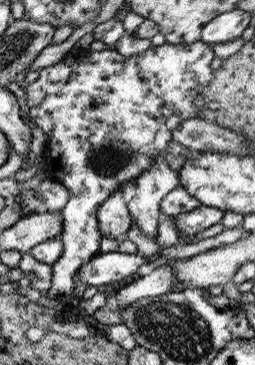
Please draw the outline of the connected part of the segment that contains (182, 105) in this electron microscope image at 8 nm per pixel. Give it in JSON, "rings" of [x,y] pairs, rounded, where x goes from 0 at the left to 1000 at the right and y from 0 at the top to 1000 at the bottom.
{"rings":[[[796,112],[761,115],[757,121],[690,123],[651,115],[635,126],[592,126],[569,142],[541,148],[537,153],[482,153],[471,142],[443,134],[420,134],[400,142],[353,142],[345,140],[278,140],[239,170],[204,181],[180,181],[157,192],[157,214],[141,225],[125,225],[110,236],[102,249],[102,285],[114,290],[122,332],[165,351],[165,362],[188,373],[188,395],[176,405],[180,441],[192,455],[196,482],[243,501],[275,532],[275,545],[259,556],[259,564],[239,575],[251,600],[251,616],[235,655],[247,660],[247,688],[204,726],[204,778],[180,814],[200,822],[259,819],[282,805],[286,781],[306,734],[329,729],[341,718],[353,718],[369,701],[392,693],[392,652],[400,641],[388,633],[388,622],[376,616],[373,584],[392,567],[400,553],[416,553],[439,526],[463,526],[475,515],[486,515],[494,504],[533,507],[533,493],[557,471],[588,466],[600,455],[608,436],[631,425],[651,425],[667,384],[675,384],[675,356],[722,329],[737,323],[776,321],[776,299],[769,299],[769,268],[792,258],[800,241],[839,216],[843,192],[831,192],[824,170],[839,164],[839,137],[824,123]]]}

